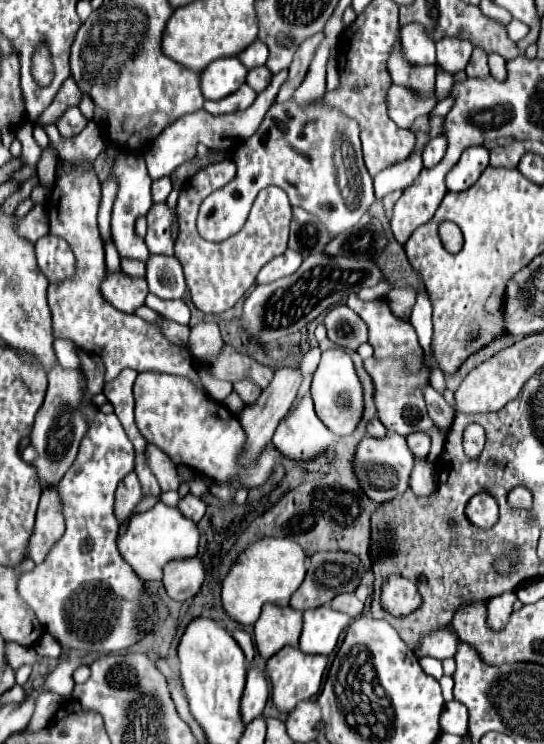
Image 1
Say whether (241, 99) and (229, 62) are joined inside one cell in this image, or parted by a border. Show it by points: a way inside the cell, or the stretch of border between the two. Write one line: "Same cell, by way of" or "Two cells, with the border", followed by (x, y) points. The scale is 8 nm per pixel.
Two cells, with the border (205, 100), (219, 101), (220, 99), (224, 99), (224, 97), (231, 95), (232, 93), (234, 93), (234, 91), (238, 91), (238, 89), (246, 82)

